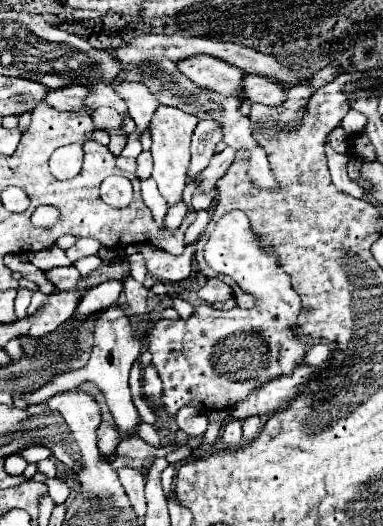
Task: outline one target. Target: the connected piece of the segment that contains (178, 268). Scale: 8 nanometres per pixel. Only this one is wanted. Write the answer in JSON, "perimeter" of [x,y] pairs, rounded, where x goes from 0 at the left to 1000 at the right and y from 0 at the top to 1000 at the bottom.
{"perimeter":[[[371,462],[360,470],[360,481],[371,481],[386,519],[418,534],[460,538],[460,534],[491,530],[507,515],[507,500],[501,500],[507,470],[501,466],[491,466],[486,477],[465,489],[454,489],[423,473],[407,473],[402,466],[386,466],[386,462]]]}

